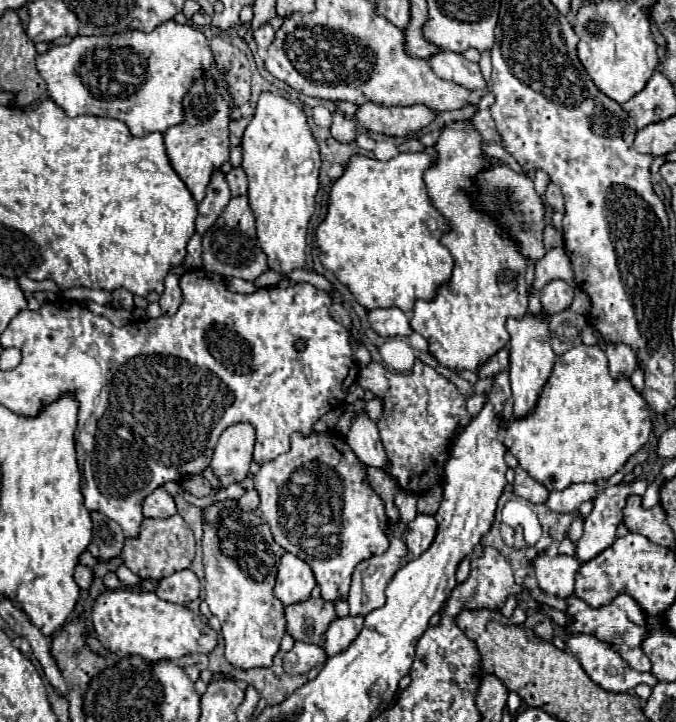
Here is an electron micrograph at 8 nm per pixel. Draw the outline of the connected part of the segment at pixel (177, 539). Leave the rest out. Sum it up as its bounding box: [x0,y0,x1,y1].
[121,514,195,580]

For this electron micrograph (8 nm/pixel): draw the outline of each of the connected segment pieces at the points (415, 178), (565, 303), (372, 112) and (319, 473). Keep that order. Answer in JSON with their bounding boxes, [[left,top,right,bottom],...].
[[317,152,451,312],[539,280,573,316],[355,104,435,138],[253,432,389,604]]

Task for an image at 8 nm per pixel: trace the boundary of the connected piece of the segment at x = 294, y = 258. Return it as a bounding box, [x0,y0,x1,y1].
[241,92,321,274]

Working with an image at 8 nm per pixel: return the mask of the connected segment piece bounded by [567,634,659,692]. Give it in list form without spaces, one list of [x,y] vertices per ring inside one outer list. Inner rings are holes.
[[[569,634],[567,648],[579,658],[589,678],[609,692],[627,692],[641,682],[649,686],[659,682],[651,672],[643,674],[633,670],[619,652],[591,634]]]

